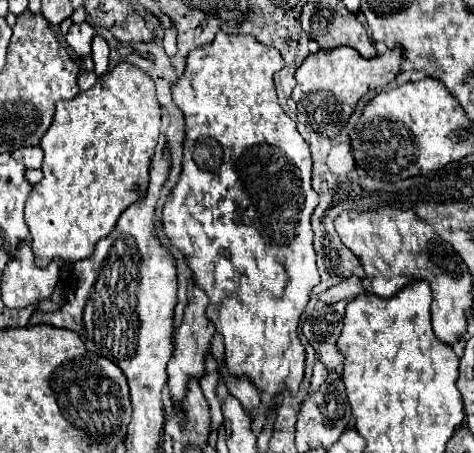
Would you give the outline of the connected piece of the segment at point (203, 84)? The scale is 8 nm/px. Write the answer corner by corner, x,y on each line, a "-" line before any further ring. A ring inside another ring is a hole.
217,33
215,41
203,47
197,47
189,51
185,71
179,75
179,81
171,85
173,101
175,105
183,111
185,117
185,143
183,143
183,165
181,165
181,175
171,193
167,195
167,201
163,205
163,229
165,235
169,237
171,245
177,247
185,255
187,267
193,271
195,285
201,287
207,297
209,297
209,307
207,307
207,317
211,317
217,333
223,335
225,341
225,367
229,369
231,377
247,377
261,393
261,403
257,409
249,411
249,417
255,419
257,415
267,415
279,401
283,393
297,393
301,379
303,379
303,367
305,367
305,349
297,337
297,325
299,317
305,311
309,303
309,293
311,289
319,283
319,271
315,265
315,249
313,249
313,229
311,229
311,215
315,207
319,205
319,195
311,185
311,151
309,143
299,135
295,129
295,121
285,115
281,109
277,95
275,95
275,85
273,85
273,75
277,69
281,69
283,57
275,47
263,45
257,41
253,35
229,35
229,33

